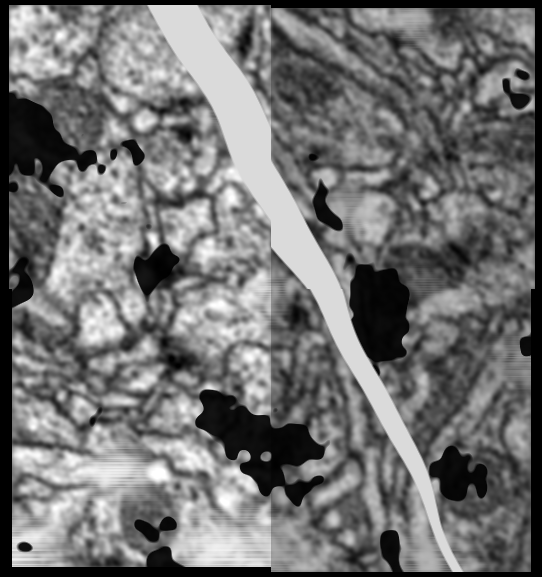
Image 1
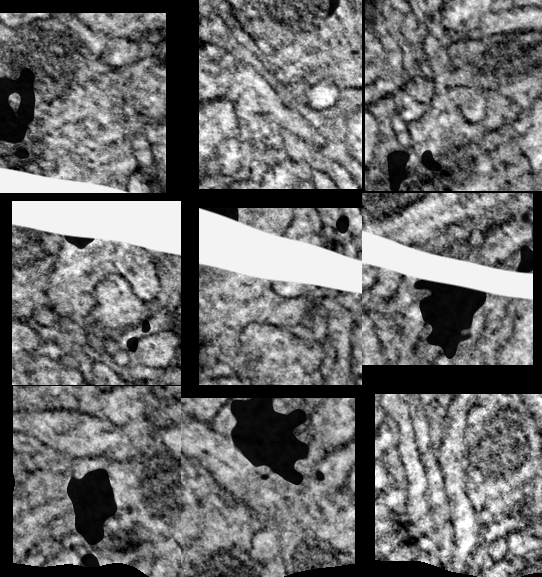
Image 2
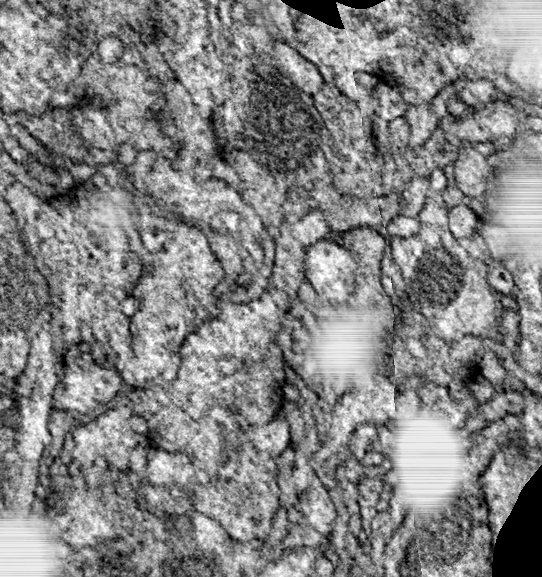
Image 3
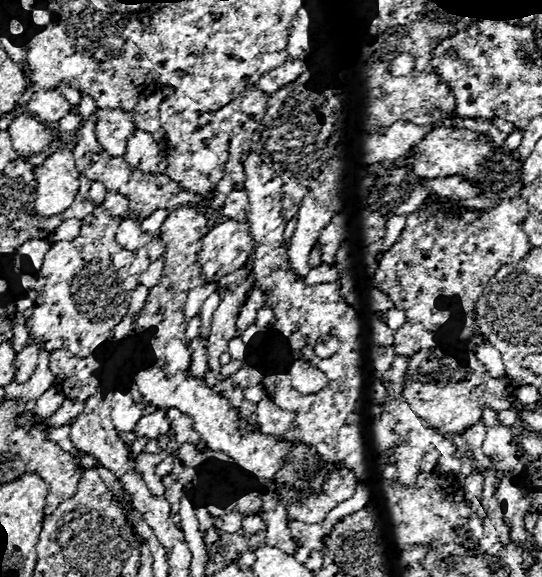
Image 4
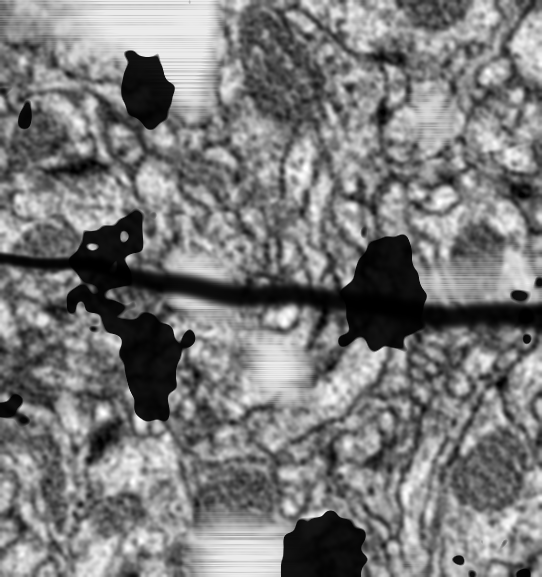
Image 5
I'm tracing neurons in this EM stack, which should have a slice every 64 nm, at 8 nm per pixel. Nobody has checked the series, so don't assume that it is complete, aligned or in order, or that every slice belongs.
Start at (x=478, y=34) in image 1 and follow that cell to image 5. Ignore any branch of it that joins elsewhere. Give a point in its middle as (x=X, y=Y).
(x=494, y=76)

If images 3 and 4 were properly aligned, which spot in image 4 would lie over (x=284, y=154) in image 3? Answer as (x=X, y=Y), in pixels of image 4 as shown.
(x=301, y=161)

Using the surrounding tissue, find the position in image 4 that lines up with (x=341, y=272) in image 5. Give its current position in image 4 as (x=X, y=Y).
(x=240, y=287)

